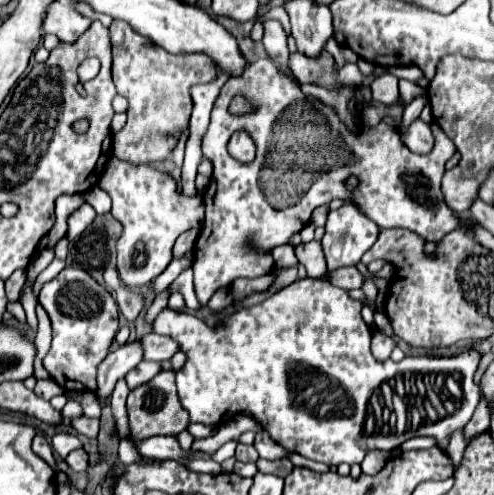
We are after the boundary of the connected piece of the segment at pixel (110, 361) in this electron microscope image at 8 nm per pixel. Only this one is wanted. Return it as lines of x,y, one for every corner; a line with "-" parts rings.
138,340
132,344
124,344
122,348
110,352
98,366
98,376
96,376
96,390
92,390
92,394
96,396
98,402
106,400
116,382
126,376
138,362
142,360
142,352
140,352
140,344

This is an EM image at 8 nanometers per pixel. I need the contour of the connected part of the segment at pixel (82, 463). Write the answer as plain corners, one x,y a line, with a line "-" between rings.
84,448
74,450
74,452
70,452
70,454
66,456
66,462
68,462
68,466
70,466
74,472
86,472
86,468
88,468
88,454
86,454

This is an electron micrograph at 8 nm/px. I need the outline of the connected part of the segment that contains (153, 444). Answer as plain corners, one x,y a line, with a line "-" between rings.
152,436
152,438
144,438
144,440
136,440
134,446
146,458
176,460
180,464
186,464
186,452
180,450
178,440
174,436

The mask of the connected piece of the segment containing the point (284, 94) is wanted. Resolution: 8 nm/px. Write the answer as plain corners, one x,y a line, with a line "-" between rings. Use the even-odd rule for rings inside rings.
258,60
244,70
242,78
230,78
220,96
214,102
212,118
208,132
202,140
204,156
214,164
214,174
210,186
204,192
204,206
206,206
206,220
204,228
198,236
194,246
194,290
198,302
202,306
208,304
210,296
220,286
230,286
230,282
238,276
256,278
270,274
274,268
272,256
262,250
270,250
278,244
288,244
290,236
300,232
308,222
314,208
328,204
332,198
342,198
354,202
370,220
374,220
380,228
408,228
414,230
424,240
442,240
446,234
458,228
460,220
456,212
446,204
442,192
442,174
444,164
448,158
456,154
454,142
442,132
438,124
432,124
432,134
436,138
434,150
430,154
414,154
404,146
398,136
398,130
380,122
376,128
368,130
360,126
360,134
354,136
346,130
346,126
338,120
332,108
322,106
318,100
304,96
300,84
292,80
284,70
276,68
272,60
-
236,96
244,96
252,100
254,110
248,114
232,114
230,102
-
236,130
248,130
258,146
256,160
252,164
242,164
234,160
226,152
226,140
-
350,174
358,176
360,188
356,192
348,192
342,186
342,180

